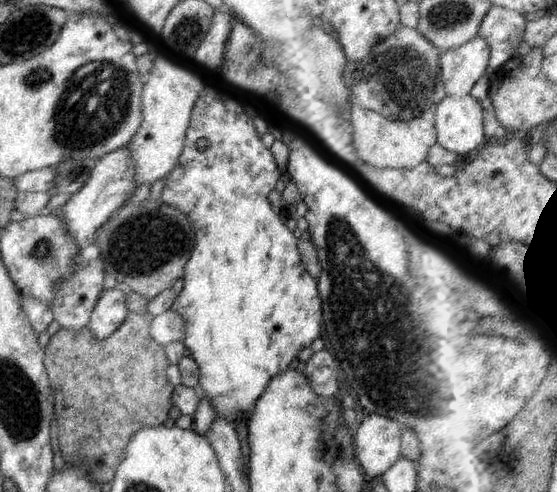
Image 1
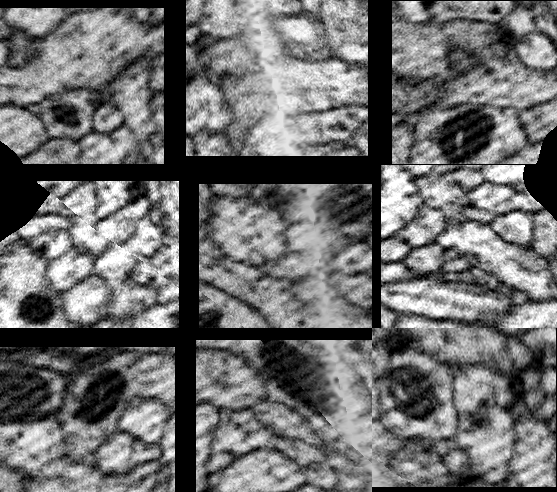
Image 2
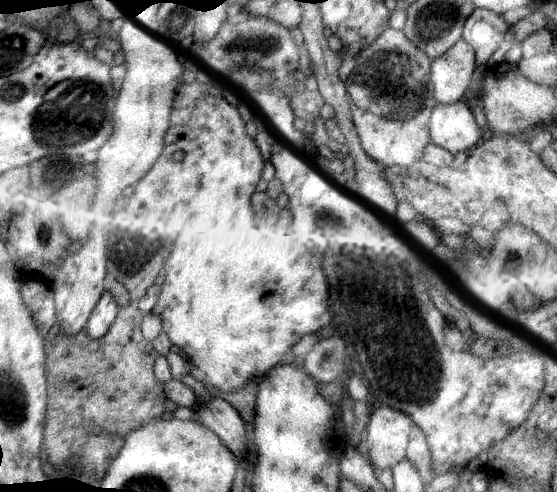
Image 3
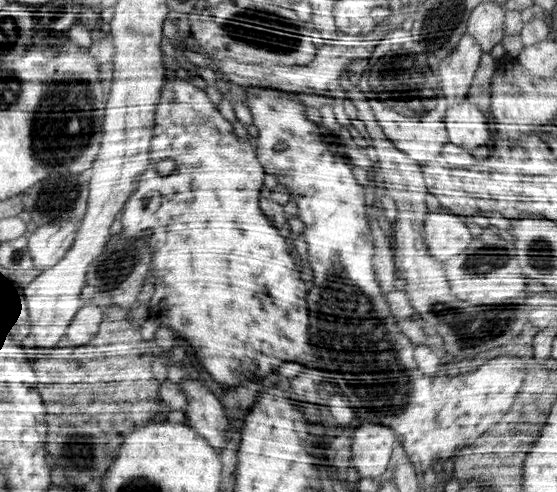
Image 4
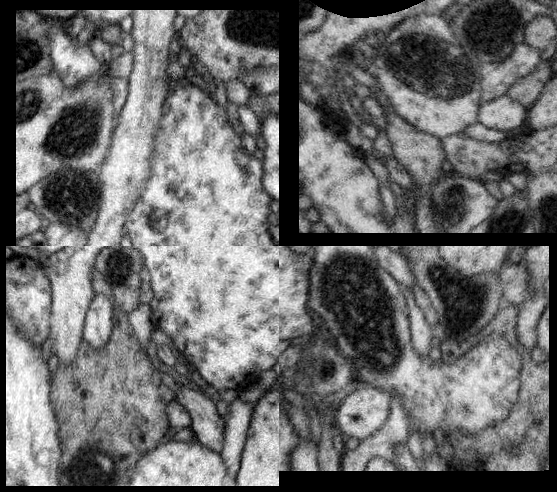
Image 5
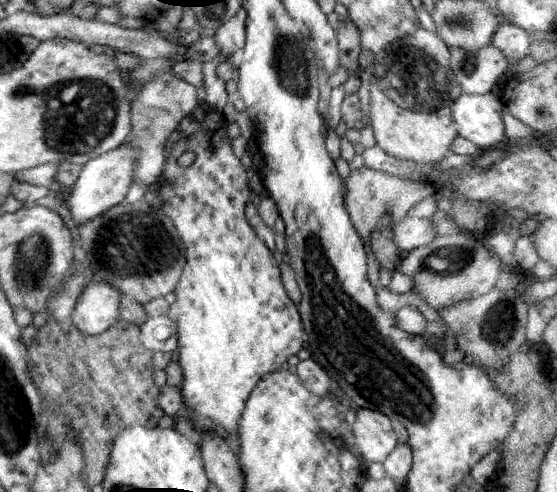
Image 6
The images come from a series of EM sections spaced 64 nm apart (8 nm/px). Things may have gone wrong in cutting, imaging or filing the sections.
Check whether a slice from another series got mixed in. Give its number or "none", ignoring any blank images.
2

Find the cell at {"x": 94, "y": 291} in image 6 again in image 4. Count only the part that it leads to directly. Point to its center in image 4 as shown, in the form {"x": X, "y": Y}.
{"x": 83, "y": 327}

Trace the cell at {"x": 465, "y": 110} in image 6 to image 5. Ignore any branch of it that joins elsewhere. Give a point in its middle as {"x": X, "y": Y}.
{"x": 501, "y": 114}

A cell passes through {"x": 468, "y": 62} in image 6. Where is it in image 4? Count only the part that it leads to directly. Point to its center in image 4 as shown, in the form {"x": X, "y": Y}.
{"x": 455, "y": 75}

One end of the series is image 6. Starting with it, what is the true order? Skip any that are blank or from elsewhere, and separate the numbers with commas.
6, 1, 3, 4, 5

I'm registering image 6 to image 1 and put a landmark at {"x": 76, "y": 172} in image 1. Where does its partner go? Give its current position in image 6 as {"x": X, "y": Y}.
{"x": 68, "y": 173}

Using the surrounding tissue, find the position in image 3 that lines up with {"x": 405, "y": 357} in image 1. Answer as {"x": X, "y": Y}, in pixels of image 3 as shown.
{"x": 412, "y": 345}

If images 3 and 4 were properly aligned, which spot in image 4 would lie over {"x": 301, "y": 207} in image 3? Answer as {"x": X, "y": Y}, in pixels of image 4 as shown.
{"x": 311, "y": 220}

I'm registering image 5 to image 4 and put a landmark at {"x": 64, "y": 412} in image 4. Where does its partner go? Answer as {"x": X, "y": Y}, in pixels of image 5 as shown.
{"x": 78, "y": 429}

